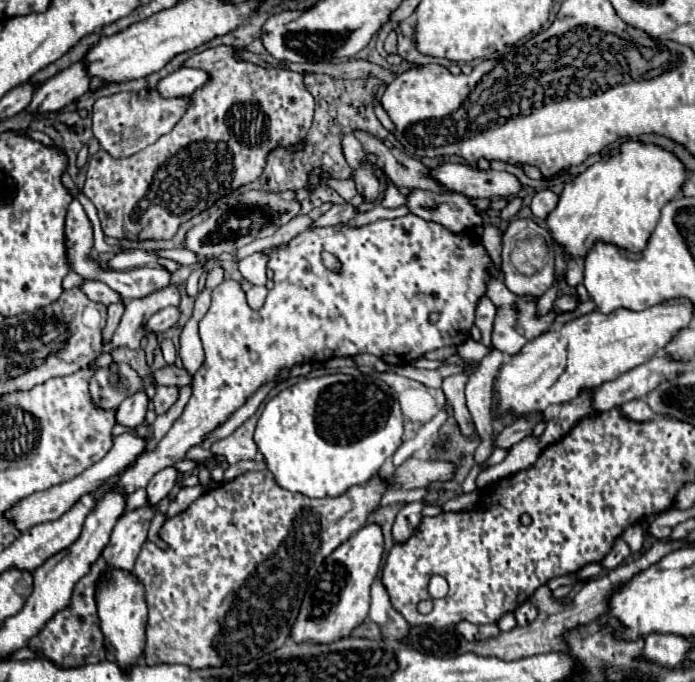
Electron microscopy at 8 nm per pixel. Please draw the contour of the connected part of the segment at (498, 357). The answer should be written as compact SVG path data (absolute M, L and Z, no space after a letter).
M492 349L482 361L478 371L474 371L466 381L466 405L468 411L476 423L476 431L482 437L480 447L474 453L476 463L482 463L488 459L488 455L494 449L494 435L492 435L492 421L490 421L490 407L492 407L492 387L496 371L502 365L504 355L496 349Z

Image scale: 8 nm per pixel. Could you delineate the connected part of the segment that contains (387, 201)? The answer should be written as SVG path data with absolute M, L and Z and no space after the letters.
M390 183L390 187L386 189L386 195L384 195L382 205L384 207L398 207L398 205L404 205L404 203L406 203L404 195L398 191L398 187L394 183Z

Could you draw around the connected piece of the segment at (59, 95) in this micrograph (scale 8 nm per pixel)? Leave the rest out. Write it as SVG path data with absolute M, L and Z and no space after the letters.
M84 61L74 63L68 69L54 75L52 79L48 79L46 83L42 83L26 111L30 113L60 111L62 107L76 101L90 89L90 79L92 77L88 75L88 71L84 71Z

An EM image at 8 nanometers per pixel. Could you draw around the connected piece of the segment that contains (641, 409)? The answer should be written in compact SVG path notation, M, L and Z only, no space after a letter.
M634 399L634 401L628 401L624 405L620 405L622 413L632 419L632 421L650 421L654 419L652 415L652 409L648 407L648 403L644 403L644 399Z

